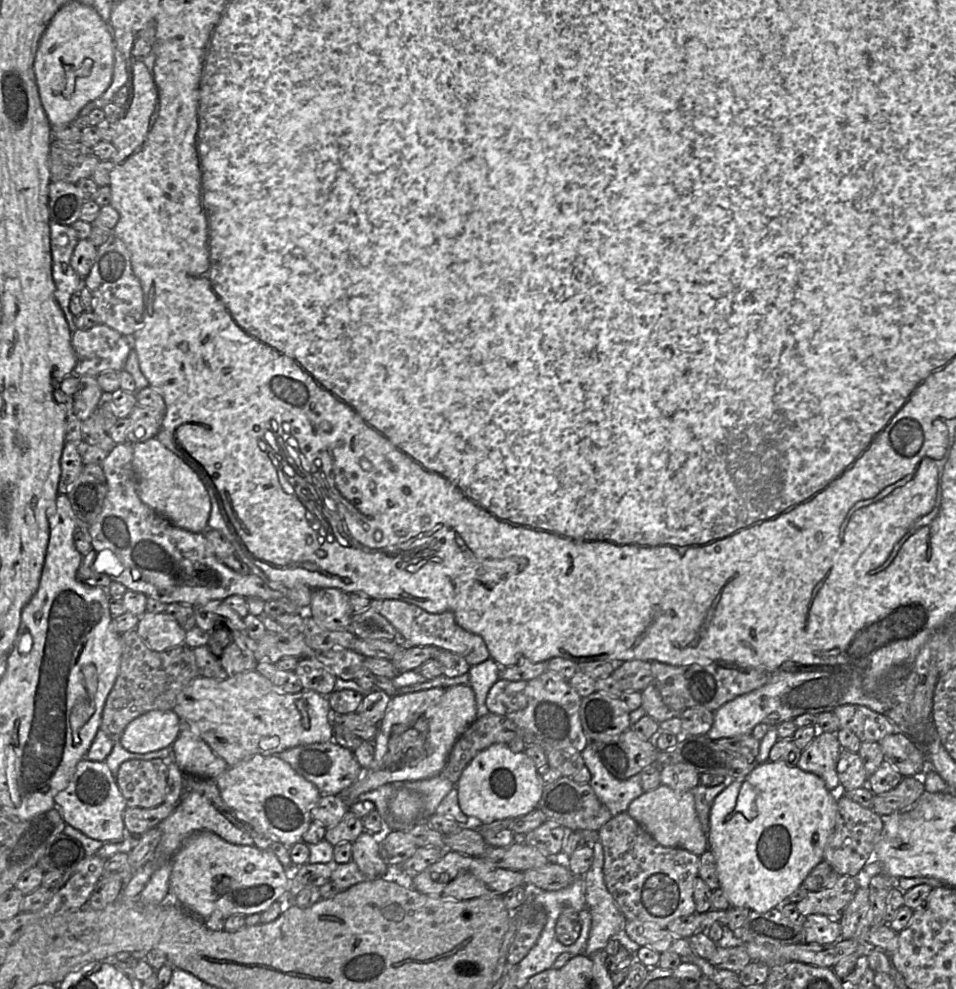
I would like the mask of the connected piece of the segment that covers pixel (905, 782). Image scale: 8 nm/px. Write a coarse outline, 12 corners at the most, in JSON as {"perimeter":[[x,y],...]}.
{"perimeter":[[924,774],[905,776],[873,795],[872,810],[888,816],[916,802]]}

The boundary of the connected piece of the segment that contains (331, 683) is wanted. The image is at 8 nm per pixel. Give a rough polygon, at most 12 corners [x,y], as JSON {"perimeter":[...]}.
{"perimeter":[[314,657],[294,672],[304,690],[334,691],[336,676]]}

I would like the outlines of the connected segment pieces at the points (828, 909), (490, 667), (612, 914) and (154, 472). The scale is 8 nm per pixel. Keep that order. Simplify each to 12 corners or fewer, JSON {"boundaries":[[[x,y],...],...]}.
{"boundaries":[[[856,876],[808,891],[796,903],[805,918],[819,914],[839,922],[858,888]],[[489,658],[471,666],[469,686],[475,693],[477,718],[490,713],[485,701],[500,679]],[[602,844],[583,876],[592,917],[584,953],[604,950],[627,921],[605,884]],[[157,438],[133,444],[141,501],[174,526],[204,533],[211,501]]]}

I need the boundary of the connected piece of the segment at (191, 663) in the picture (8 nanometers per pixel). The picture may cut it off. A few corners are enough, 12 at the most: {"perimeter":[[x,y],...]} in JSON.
{"perimeter":[[122,634],[119,675],[100,729],[119,742],[127,725],[173,710],[201,676],[186,644],[150,649]]}

